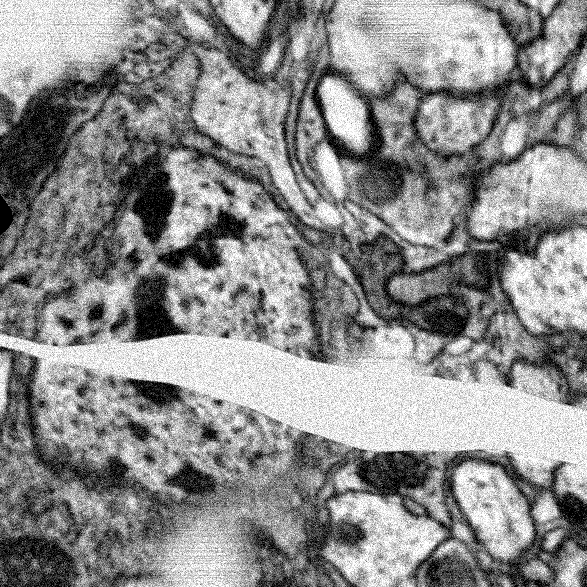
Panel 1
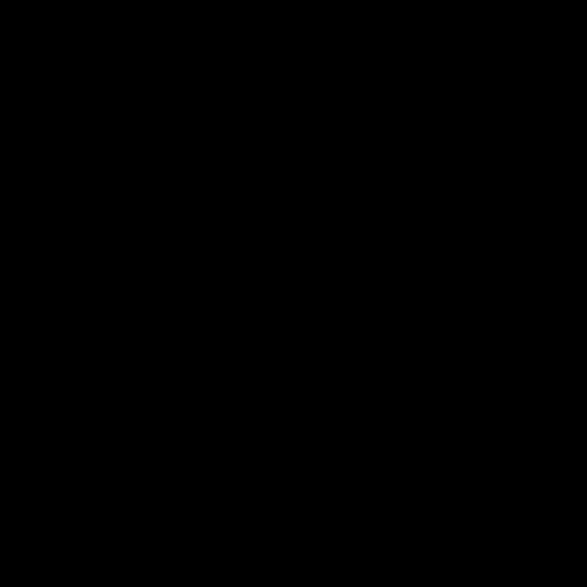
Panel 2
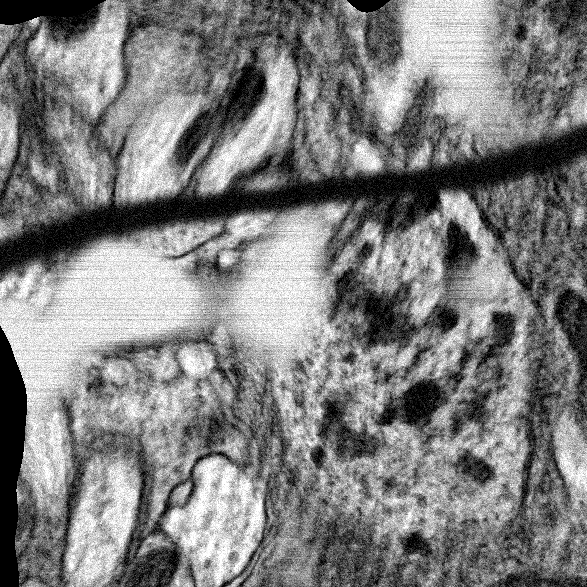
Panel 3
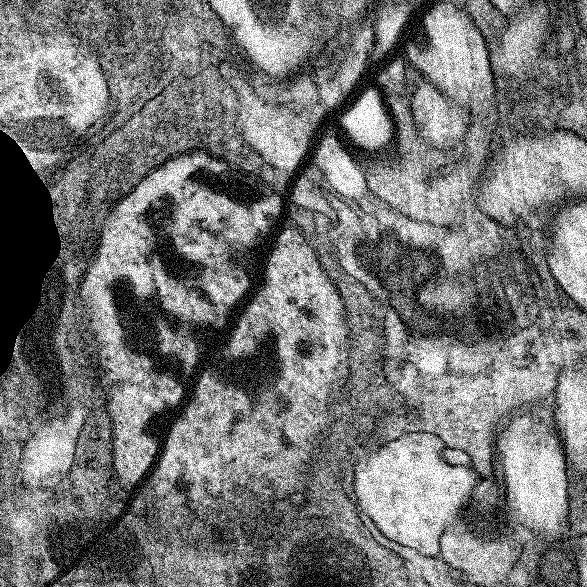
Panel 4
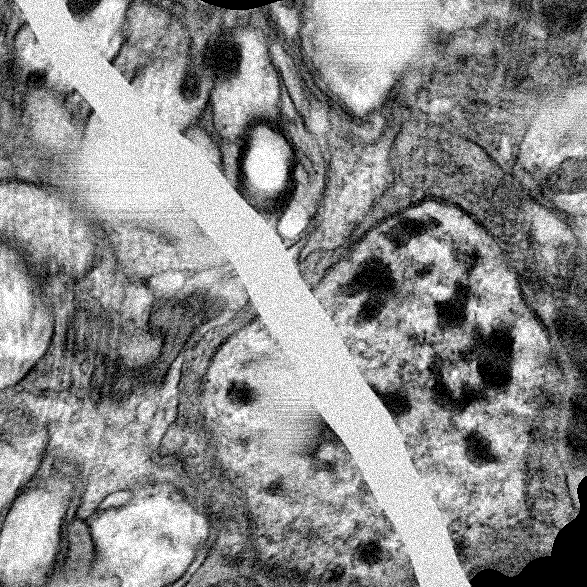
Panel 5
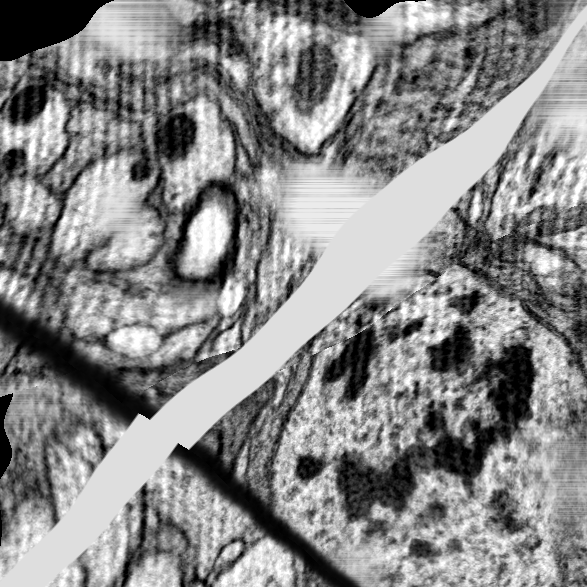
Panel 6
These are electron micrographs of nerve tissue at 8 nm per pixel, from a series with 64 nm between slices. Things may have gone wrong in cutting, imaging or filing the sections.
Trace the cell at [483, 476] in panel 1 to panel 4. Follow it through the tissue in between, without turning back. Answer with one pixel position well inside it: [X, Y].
[537, 488]

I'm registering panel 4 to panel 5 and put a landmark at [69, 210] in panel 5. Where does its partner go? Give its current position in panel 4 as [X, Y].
[508, 167]

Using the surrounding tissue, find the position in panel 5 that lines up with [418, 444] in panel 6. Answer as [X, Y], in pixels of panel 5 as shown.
[419, 380]

